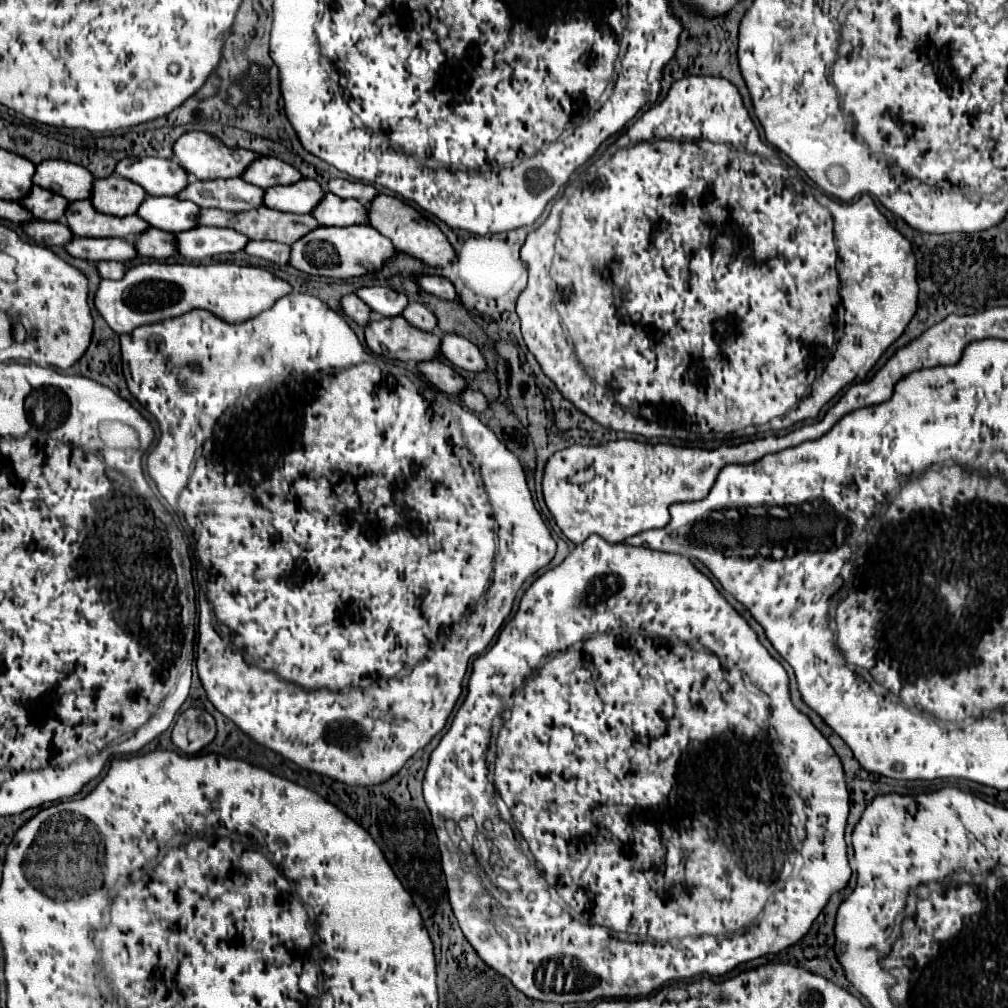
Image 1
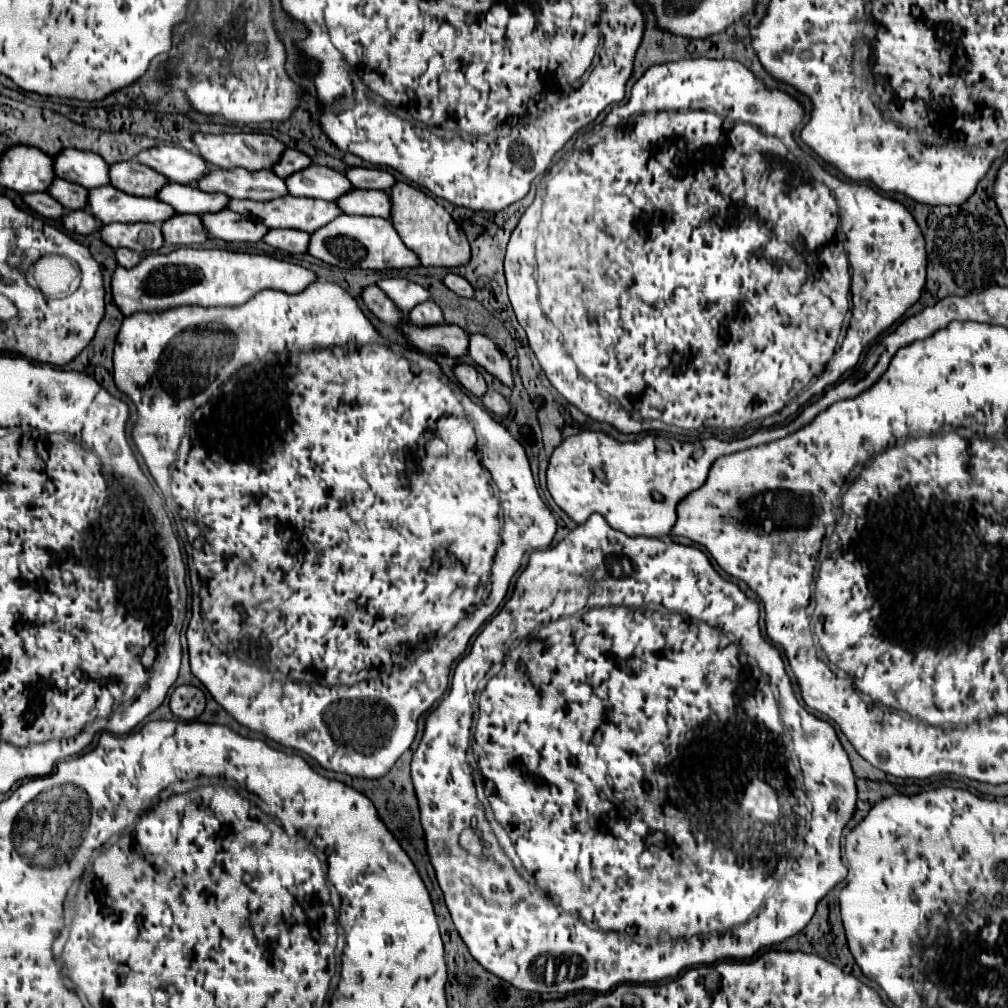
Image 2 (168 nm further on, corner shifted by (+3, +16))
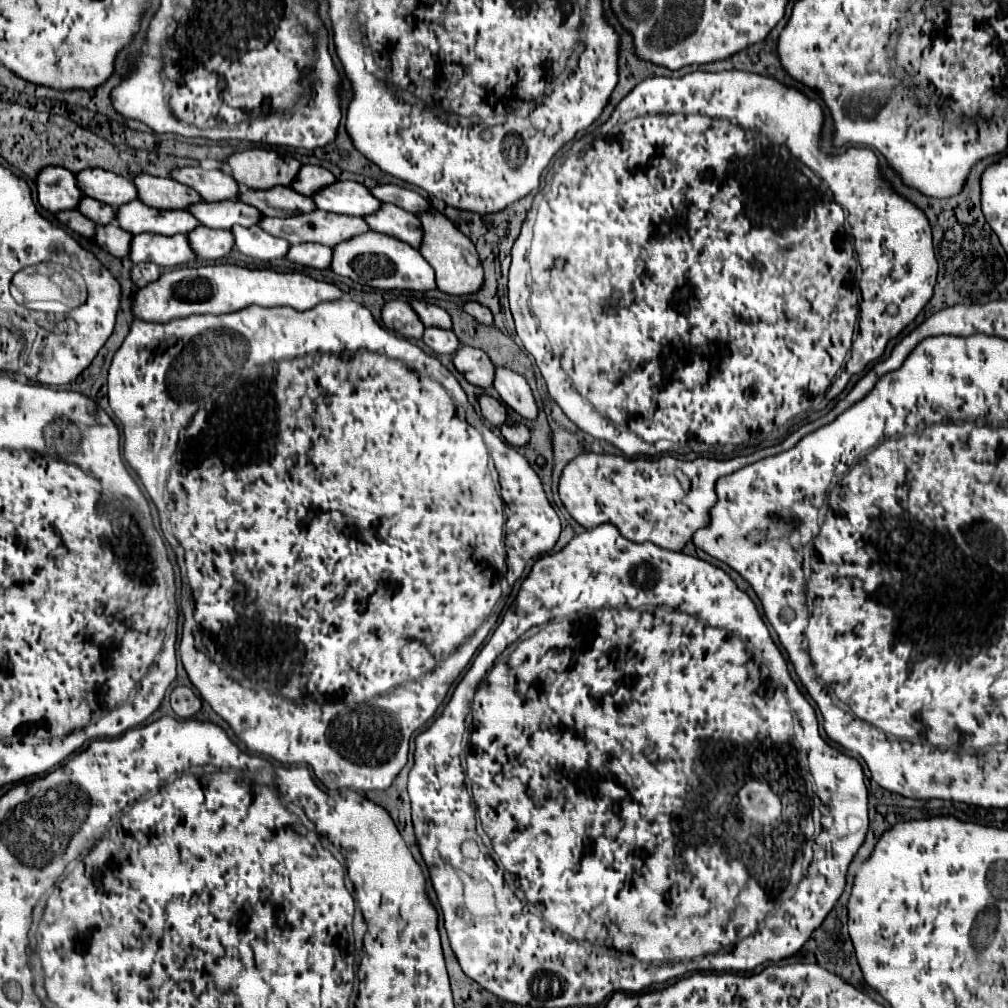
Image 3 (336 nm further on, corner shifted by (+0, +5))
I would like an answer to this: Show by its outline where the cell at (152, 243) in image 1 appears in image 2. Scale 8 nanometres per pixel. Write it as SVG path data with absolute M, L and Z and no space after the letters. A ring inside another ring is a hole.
M174 214L162 224L162 236L166 244L174 246L196 246L202 244L208 234L200 222L200 216Z

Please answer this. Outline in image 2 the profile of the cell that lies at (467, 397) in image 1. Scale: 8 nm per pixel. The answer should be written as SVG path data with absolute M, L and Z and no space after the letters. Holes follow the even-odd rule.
M488 390L482 398L482 404L490 410L490 412L494 412L494 414L500 414L500 416L504 416L510 408L508 408L508 402L506 402L506 398L504 396L500 396L498 392L494 392L494 390Z

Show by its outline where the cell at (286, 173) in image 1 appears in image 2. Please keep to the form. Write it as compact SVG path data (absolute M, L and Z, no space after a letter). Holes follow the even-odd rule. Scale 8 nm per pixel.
M286 148L286 152L282 152L282 160L278 160L278 164L274 164L272 172L280 178L288 178L290 174L294 174L294 172L298 172L310 164L312 164L312 160L304 152Z

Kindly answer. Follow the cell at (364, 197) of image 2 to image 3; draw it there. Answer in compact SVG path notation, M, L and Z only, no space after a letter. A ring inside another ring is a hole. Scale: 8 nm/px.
M385 203L385 205L381 205L381 209L377 213L367 215L365 221L377 233L385 233L399 241L405 241L415 249L421 247L421 241L423 241L421 221L417 215L407 213L401 207L393 207L391 203Z

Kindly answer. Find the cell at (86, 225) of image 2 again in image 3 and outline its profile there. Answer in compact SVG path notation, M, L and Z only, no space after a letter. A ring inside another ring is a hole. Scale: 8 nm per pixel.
M109 223L105 227L97 227L97 235L95 235L95 241L105 249L109 251L113 257L129 257L129 243L131 243L133 235L123 231L117 223Z

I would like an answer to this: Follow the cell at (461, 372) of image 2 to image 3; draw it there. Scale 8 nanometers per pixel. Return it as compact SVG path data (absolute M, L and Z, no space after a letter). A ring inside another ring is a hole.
M483 395L483 397L479 399L479 403L481 403L481 413L483 413L483 417L485 417L491 425L501 427L501 425L509 419L507 407L505 407L501 401L497 401L495 397Z

